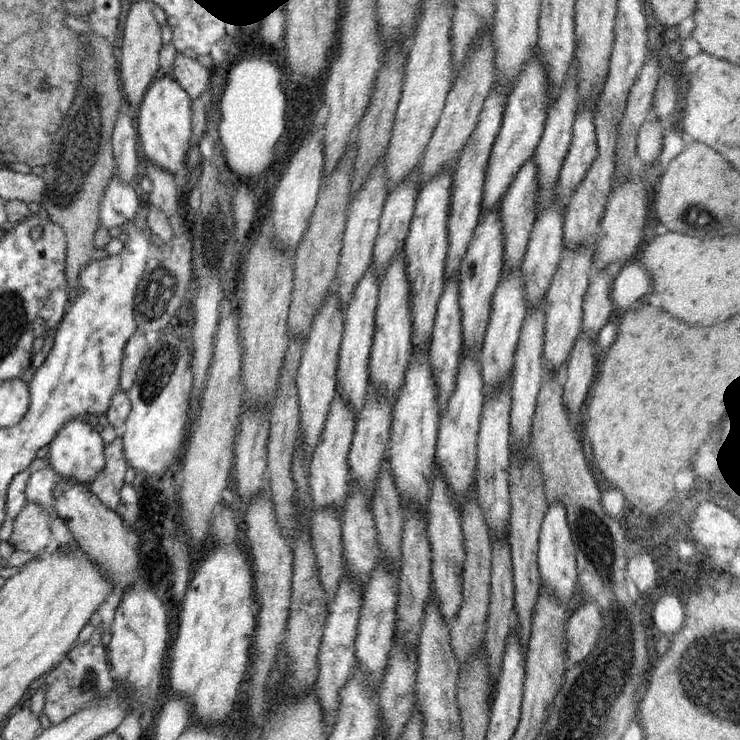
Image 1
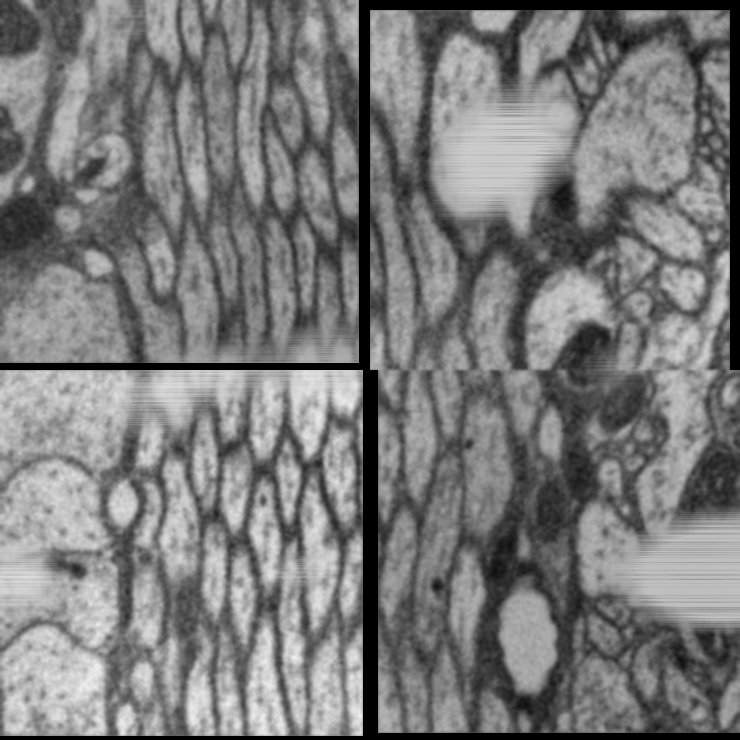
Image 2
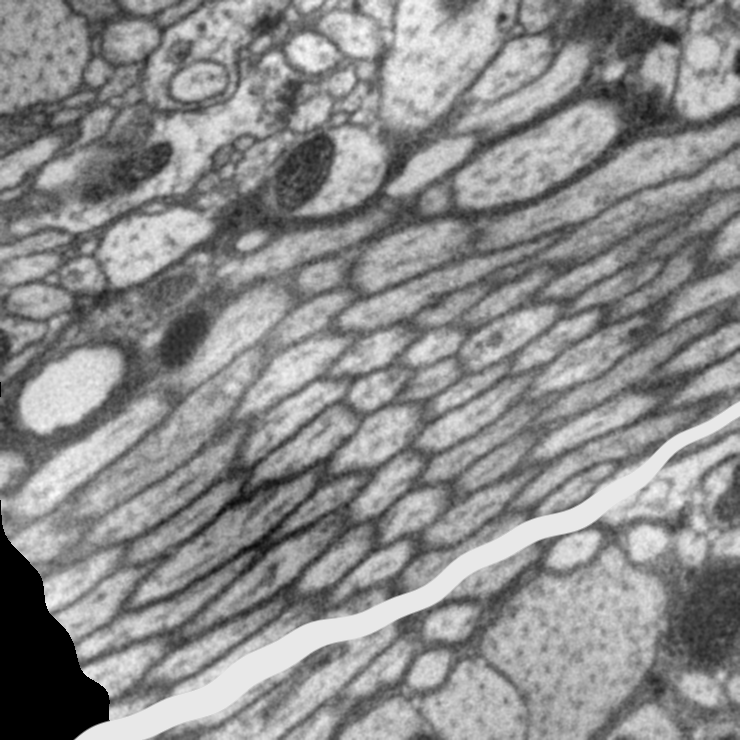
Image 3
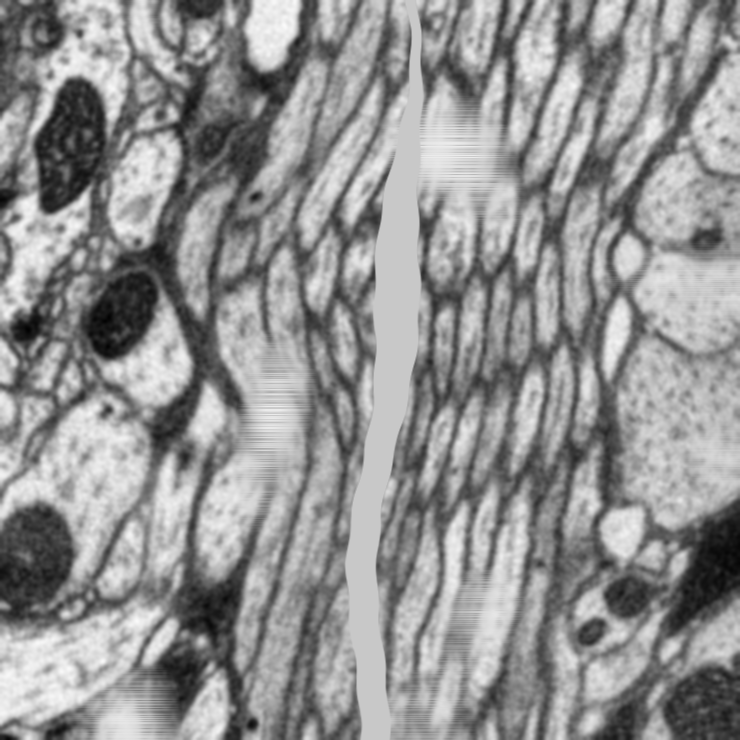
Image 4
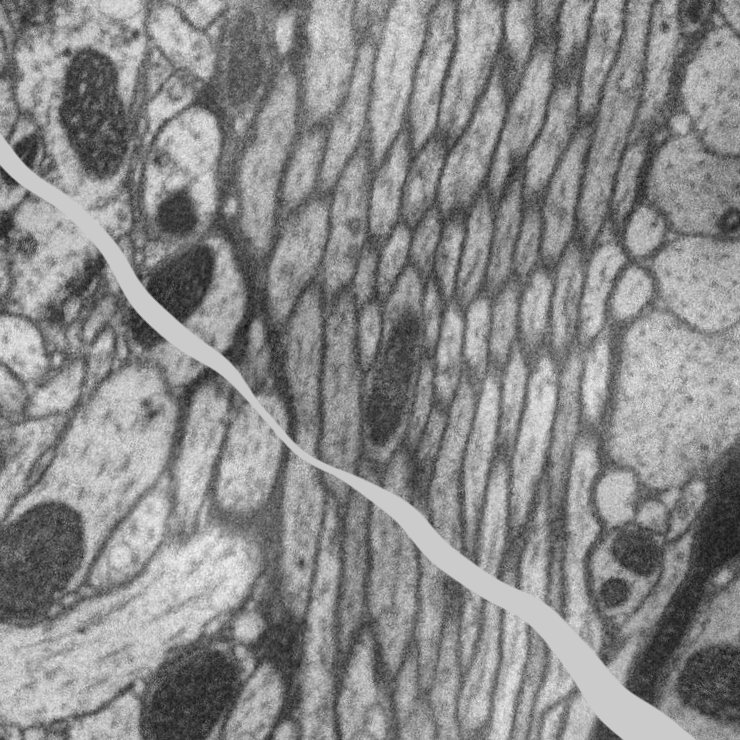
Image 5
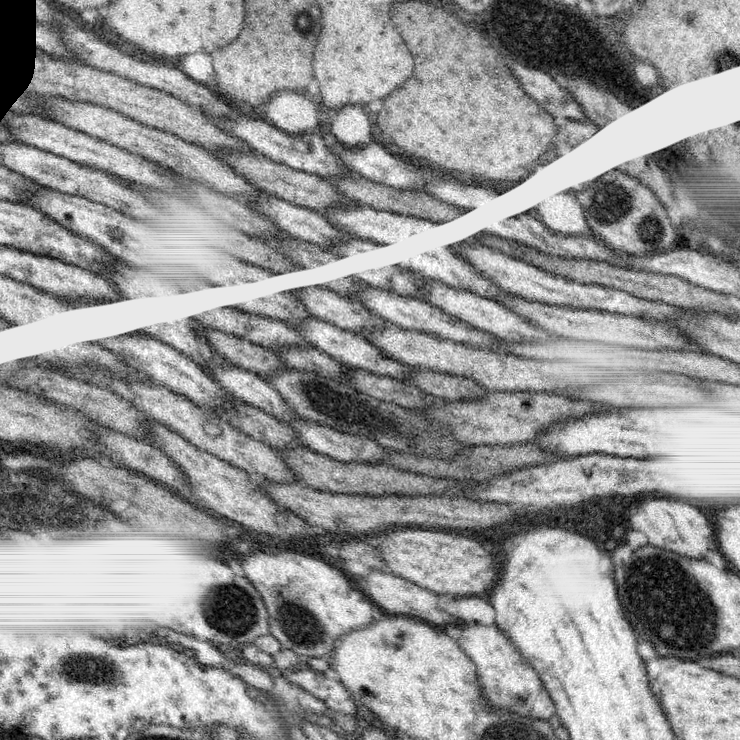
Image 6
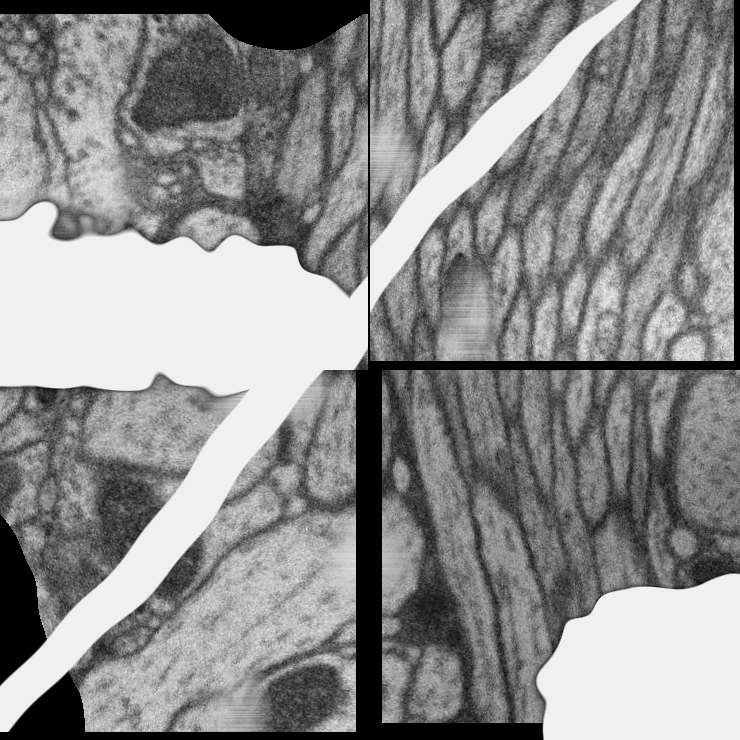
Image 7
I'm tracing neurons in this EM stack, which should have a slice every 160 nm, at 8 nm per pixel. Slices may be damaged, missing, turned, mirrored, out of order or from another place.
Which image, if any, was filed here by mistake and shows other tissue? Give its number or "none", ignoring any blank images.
none

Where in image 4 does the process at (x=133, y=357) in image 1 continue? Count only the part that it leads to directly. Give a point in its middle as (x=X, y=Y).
(x=42, y=374)

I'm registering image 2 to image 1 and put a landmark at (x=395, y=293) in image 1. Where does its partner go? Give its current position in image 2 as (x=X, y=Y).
(x=336, y=452)

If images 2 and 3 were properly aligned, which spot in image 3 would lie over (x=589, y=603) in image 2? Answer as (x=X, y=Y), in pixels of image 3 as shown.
(x=97, y=298)

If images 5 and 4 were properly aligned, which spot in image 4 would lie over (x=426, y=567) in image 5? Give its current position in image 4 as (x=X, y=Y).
(x=424, y=581)

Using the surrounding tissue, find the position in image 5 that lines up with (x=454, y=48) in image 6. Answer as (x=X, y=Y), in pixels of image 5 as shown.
(x=732, y=384)

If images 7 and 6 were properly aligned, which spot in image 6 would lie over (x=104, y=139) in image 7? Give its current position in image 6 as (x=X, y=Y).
(x=73, y=677)

